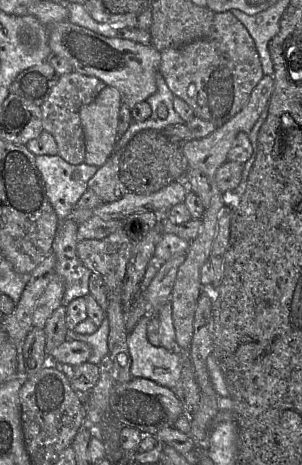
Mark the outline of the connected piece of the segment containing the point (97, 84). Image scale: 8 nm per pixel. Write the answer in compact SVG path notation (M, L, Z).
M76 71L60 75L47 99L40 106L43 130L49 133L58 147L58 155L72 165L84 162L86 154L85 136L80 119L81 108L90 104L107 86L101 79Z

